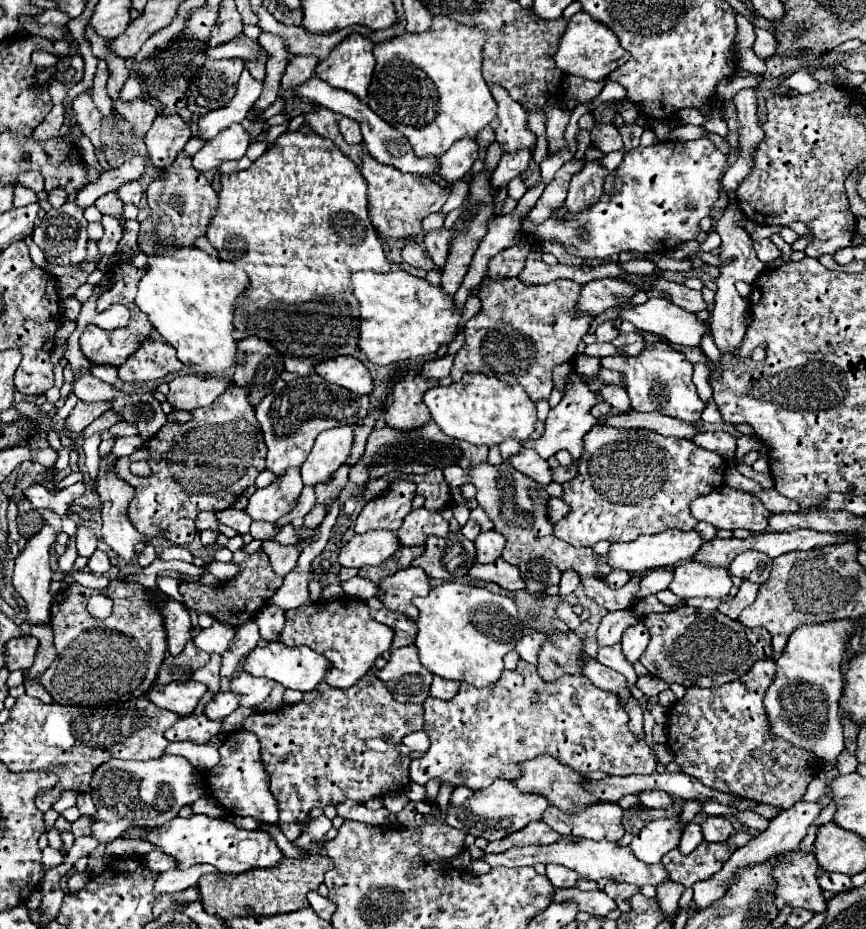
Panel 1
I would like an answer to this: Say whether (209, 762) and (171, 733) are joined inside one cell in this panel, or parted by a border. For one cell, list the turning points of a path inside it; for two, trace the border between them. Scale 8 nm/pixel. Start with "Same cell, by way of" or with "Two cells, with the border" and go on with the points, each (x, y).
Two cells, with the border (171, 743), (176, 743), (179, 741), (190, 741), (194, 744), (206, 744), (206, 742), (210, 742), (210, 740), (213, 740), (215, 737), (220, 736)

